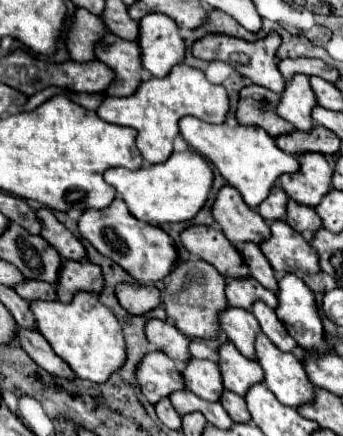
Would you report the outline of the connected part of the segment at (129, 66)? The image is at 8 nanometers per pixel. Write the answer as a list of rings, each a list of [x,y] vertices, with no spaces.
[[[105,33],[105,37],[95,45],[95,57],[115,71],[115,79],[105,91],[107,95],[127,97],[129,93],[135,93],[137,85],[141,83],[141,53],[135,41],[127,41],[113,33]]]

